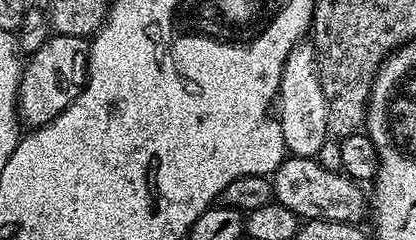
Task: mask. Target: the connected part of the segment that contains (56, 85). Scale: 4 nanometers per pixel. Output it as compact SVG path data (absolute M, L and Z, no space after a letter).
M51 35L40 48L31 53L22 71L18 91L19 117L30 128L39 128L56 119L85 87L89 72L89 41L74 35Z

